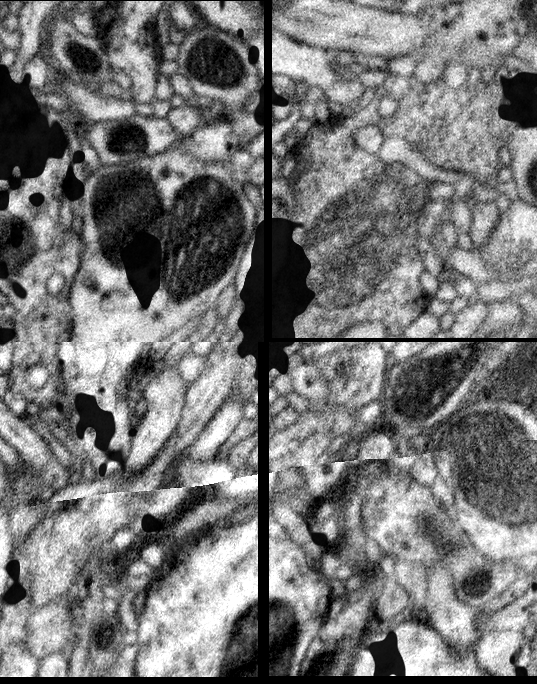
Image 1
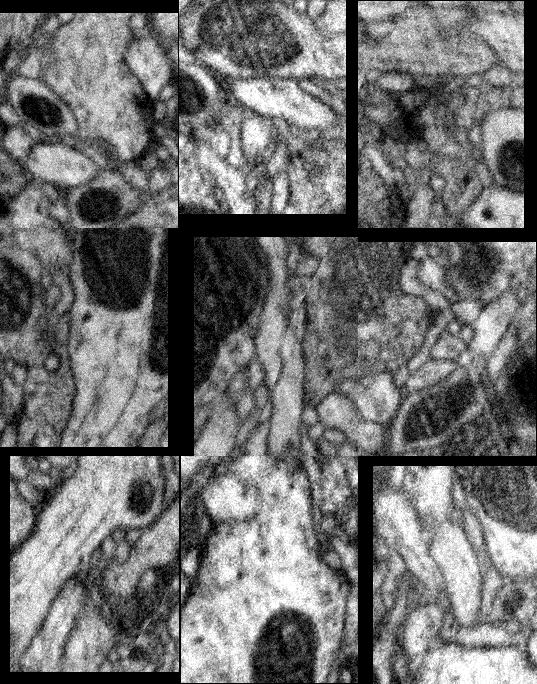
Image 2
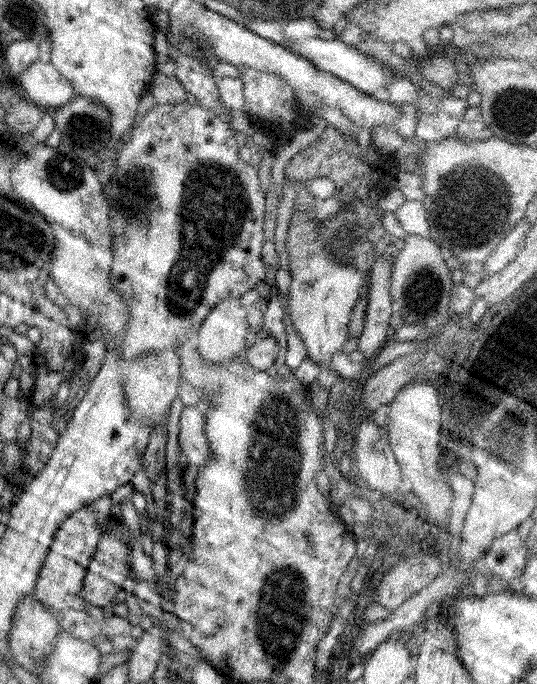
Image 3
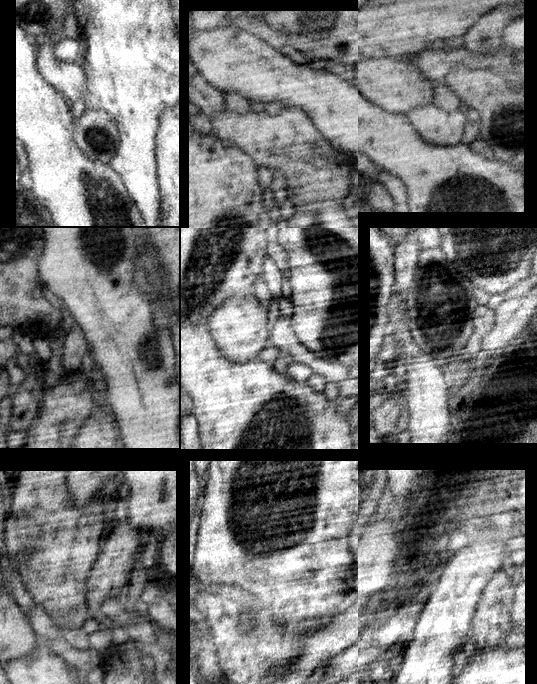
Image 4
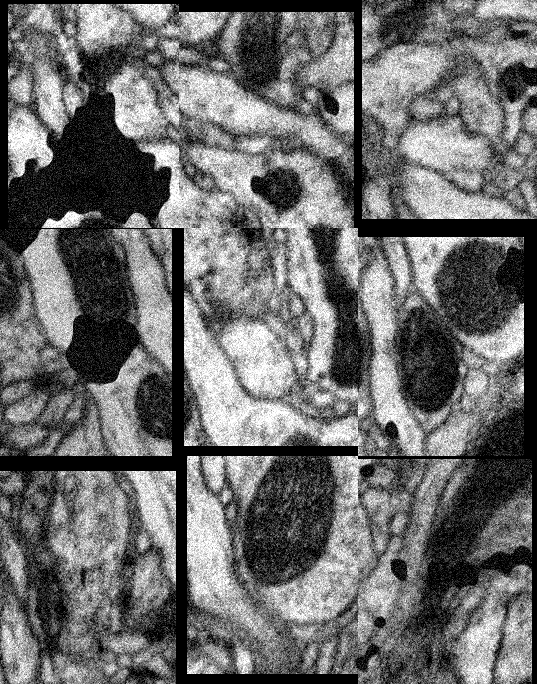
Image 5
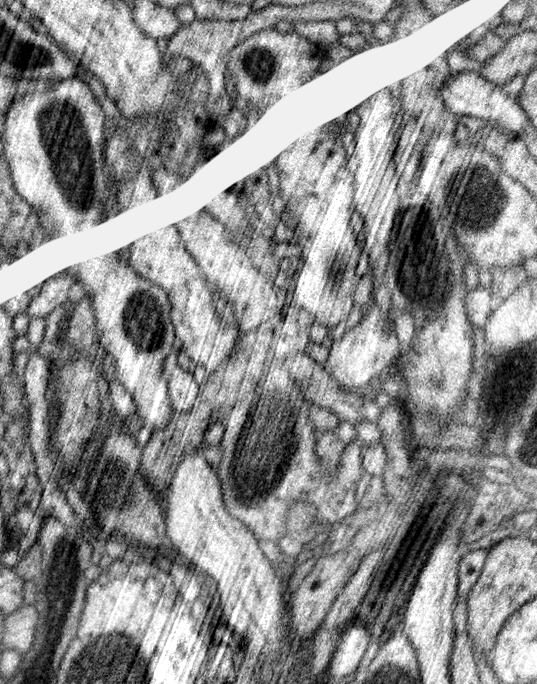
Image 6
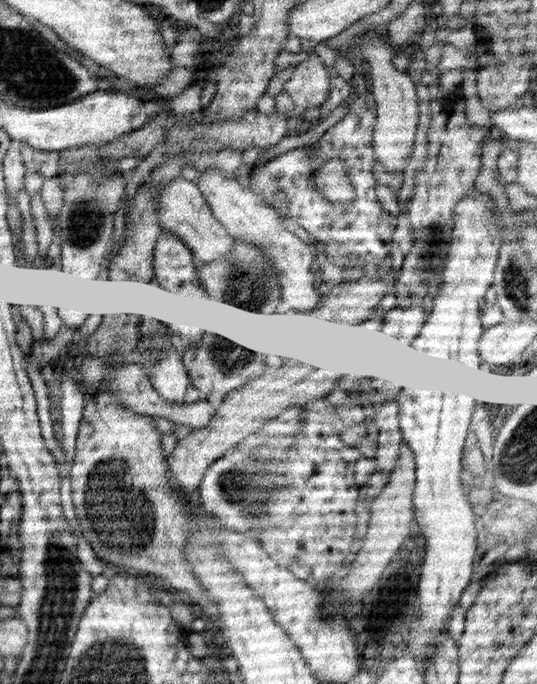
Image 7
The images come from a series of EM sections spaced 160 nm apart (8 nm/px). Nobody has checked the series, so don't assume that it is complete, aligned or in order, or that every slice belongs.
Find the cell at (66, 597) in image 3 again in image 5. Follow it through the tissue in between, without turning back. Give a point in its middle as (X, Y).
(88, 527)

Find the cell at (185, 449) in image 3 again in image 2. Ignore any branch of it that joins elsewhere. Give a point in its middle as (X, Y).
(226, 499)

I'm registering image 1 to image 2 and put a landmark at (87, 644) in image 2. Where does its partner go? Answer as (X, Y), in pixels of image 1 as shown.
(64, 589)

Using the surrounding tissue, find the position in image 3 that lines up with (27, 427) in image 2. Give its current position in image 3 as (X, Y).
(48, 372)

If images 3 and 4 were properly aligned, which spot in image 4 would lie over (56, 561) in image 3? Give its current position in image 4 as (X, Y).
(47, 585)

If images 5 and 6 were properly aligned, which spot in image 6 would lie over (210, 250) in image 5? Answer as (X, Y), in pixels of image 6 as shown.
(179, 145)

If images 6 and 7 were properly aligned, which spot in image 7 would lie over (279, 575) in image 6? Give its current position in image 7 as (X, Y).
(278, 600)

